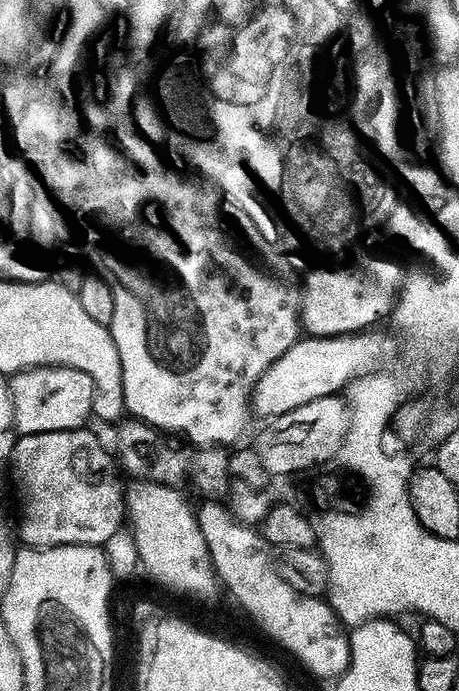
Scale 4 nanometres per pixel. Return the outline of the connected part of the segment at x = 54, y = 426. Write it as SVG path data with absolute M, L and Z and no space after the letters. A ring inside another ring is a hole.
M34 368L7 377L8 397L12 403L12 417L20 436L42 434L43 432L73 432L76 428L84 428L92 416L92 397L94 389L91 380L72 368Z

